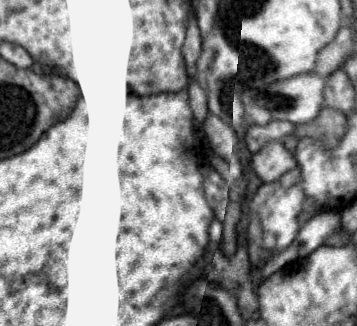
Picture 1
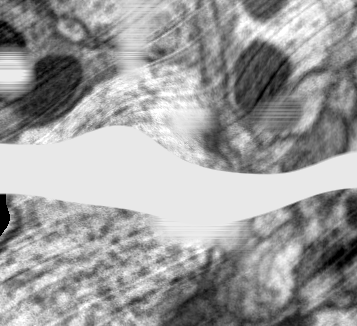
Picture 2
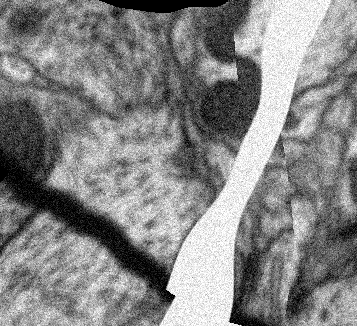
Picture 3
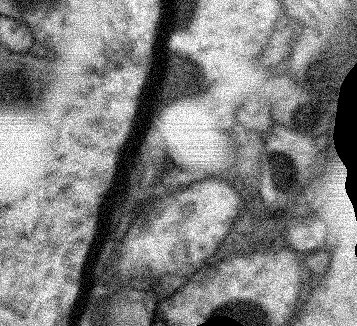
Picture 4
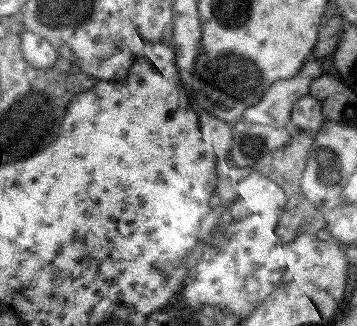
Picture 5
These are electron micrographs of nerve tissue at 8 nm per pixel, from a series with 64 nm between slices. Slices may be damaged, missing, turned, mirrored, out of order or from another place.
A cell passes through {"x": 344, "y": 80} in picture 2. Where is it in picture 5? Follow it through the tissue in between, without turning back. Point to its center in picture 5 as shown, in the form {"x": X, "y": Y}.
{"x": 307, "y": 116}

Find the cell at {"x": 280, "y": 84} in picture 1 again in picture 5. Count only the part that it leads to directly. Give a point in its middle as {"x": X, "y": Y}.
{"x": 275, "y": 109}

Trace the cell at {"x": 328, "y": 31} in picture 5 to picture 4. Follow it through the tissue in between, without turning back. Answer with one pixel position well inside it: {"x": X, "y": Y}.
{"x": 276, "y": 52}

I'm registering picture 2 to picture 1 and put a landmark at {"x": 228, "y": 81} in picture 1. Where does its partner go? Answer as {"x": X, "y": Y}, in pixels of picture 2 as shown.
{"x": 245, "y": 54}

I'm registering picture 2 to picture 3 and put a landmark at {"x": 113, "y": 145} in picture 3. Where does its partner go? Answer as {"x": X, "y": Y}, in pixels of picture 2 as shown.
{"x": 144, "y": 77}

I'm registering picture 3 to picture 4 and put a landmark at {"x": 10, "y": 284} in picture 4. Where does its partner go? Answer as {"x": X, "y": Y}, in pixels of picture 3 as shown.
{"x": 59, "y": 280}

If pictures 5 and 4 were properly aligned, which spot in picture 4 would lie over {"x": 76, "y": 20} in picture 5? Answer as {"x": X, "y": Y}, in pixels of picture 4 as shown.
{"x": 51, "y": 5}

